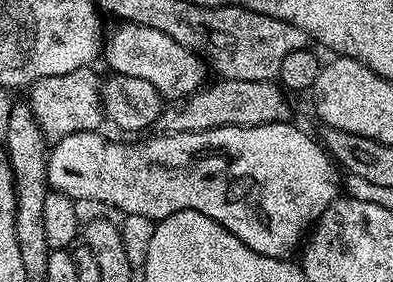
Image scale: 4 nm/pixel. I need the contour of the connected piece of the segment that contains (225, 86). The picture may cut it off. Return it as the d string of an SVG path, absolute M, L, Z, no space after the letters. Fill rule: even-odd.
M215 80L188 94L178 104L169 104L159 116L158 129L162 133L201 132L222 126L260 126L274 122L286 122L292 116L288 91L278 81ZM171 126L175 126L172 130Z

